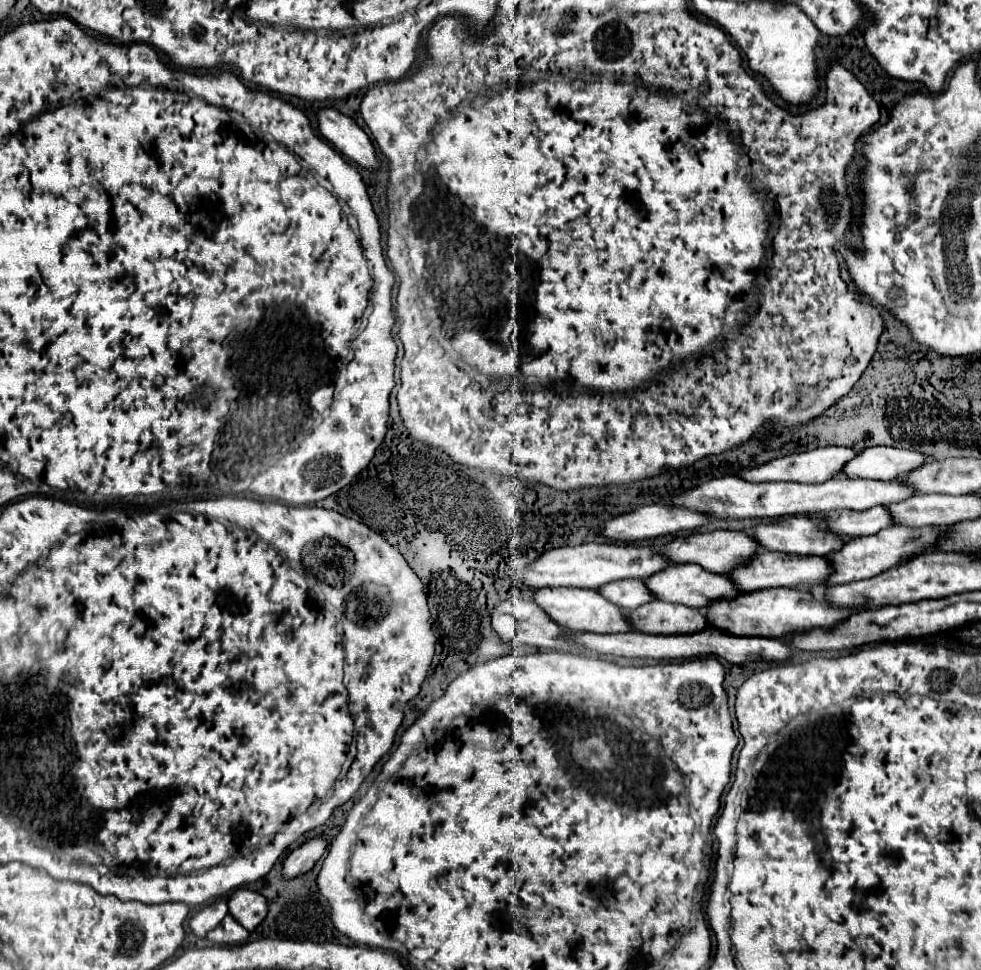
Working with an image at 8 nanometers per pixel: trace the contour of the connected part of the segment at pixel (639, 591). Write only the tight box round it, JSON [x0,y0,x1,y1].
[597,580,653,610]

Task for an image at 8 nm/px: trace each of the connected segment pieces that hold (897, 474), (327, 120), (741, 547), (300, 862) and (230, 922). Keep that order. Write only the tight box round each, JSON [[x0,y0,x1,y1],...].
[[841,446,933,480],[319,108,379,170],[653,530,757,574],[283,838,327,878],[207,914,249,946]]

